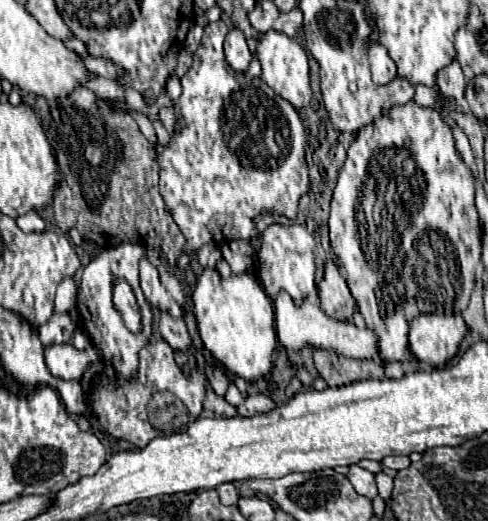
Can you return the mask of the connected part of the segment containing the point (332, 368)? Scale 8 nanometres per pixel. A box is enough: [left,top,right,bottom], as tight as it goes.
[315,348,385,388]

